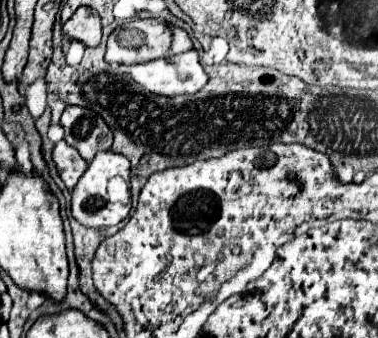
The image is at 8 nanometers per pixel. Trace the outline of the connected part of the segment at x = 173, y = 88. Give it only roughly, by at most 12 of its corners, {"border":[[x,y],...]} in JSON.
{"border":[[195,49],[129,65],[141,87],[165,97],[207,83]]}

